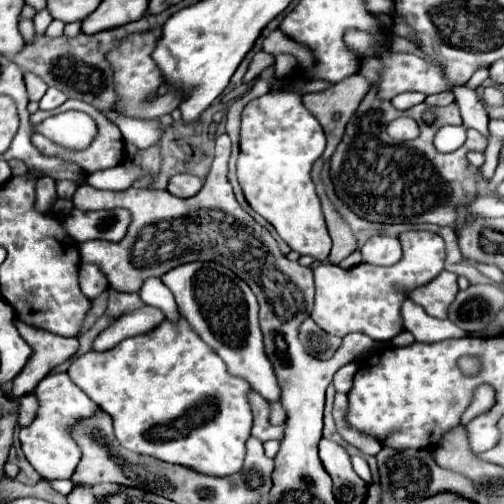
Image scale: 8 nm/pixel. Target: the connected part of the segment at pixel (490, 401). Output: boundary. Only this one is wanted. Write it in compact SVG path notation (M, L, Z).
M481 385L481 387L475 391L473 403L469 405L467 413L487 413L487 409L493 407L493 405L495 405L495 393L493 393L493 387Z

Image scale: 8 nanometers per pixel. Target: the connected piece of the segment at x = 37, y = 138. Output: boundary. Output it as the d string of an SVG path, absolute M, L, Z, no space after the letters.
M67 99L59 109L61 111L75 109L75 111L89 113L89 117L97 121L97 137L93 139L93 145L89 145L89 149L83 149L81 153L73 153L71 149L61 149L61 145L53 145L47 137L35 133L32 143L37 145L41 153L75 161L81 165L85 173L93 173L99 169L107 169L111 165L119 165L125 159L123 157L123 137L121 137L119 127L113 121L109 121L105 115L101 115L93 105L85 105L83 101L77 101L77 99Z

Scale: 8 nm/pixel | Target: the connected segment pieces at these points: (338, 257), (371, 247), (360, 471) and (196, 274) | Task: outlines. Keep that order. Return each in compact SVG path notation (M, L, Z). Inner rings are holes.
M323 201L323 213L325 213L327 227L329 227L329 233L333 239L331 263L339 263L357 249L357 237L353 235L351 227L343 221L343 217L337 213L337 209L331 201Z
M373 235L361 247L365 263L373 265L395 265L401 259L401 243L389 235Z
M359 456L352 457L351 461L352 461L353 468L355 472L359 475L359 477L361 477L368 484L371 484L372 475L367 462Z
M207 261L179 265L177 269L165 273L161 281L173 291L181 315L227 363L227 371L249 381L253 391L261 393L267 401L277 401L281 397L281 387L277 375L273 373L273 365L265 355L263 333L257 317L259 303L249 285L235 273L221 271Z

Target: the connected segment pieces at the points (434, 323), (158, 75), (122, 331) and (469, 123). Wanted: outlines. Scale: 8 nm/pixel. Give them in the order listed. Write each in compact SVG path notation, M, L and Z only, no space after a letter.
M405 301L403 309L403 325L405 329L415 337L415 341L443 341L443 339L453 339L453 337L465 337L467 333L453 325L449 319L431 319L423 307L415 305L413 301Z
M147 31L147 33L131 33L129 37L121 39L109 53L107 53L107 61L113 63L113 71L115 71L115 93L117 93L117 101L115 101L115 111L119 115L125 117L135 117L135 119L157 119L161 115L167 115L171 111L175 111L179 107L179 103L183 101L183 93L179 93L173 85L169 85L167 95L157 97L153 103L147 103L145 97L155 93L157 87L161 87L163 81L163 73L161 69L157 69L157 63L153 61L151 53L155 49L155 41L157 41L157 31Z
M141 307L135 311L129 311L121 317L117 317L105 331L97 335L93 341L93 351L107 351L113 349L117 343L121 343L127 337L133 337L137 333L147 333L155 325L163 321L163 313L155 307Z
M451 85L451 91L455 93L455 101L461 107L461 115L463 115L463 125L465 127L473 127L479 133L483 133L485 137L489 135L487 131L487 111L483 101L477 97L477 93L473 89L469 89L467 85Z

